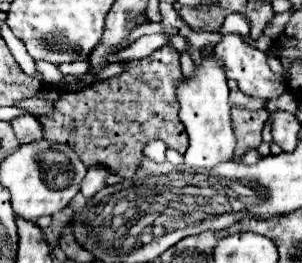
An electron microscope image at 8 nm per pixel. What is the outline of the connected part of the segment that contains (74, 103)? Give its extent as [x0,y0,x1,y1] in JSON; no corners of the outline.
[16,46,188,178]

